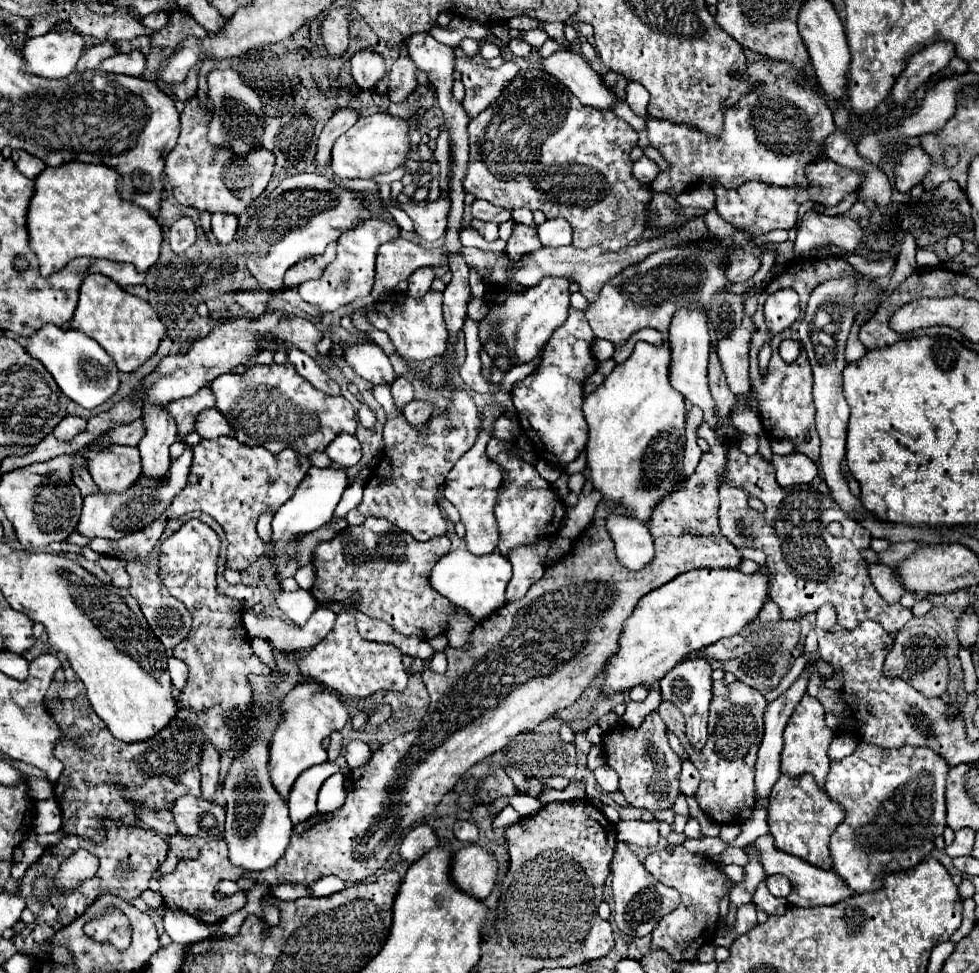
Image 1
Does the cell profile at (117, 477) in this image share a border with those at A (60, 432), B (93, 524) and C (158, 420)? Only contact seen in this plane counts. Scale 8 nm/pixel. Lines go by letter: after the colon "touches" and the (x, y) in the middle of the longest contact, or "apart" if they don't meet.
A: apart
B: touches (123, 491)
C: touches (140, 459)

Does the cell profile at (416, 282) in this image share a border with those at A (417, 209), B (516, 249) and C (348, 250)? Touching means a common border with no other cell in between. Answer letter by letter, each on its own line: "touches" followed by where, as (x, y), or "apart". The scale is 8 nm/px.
A: apart
B: apart
C: apart

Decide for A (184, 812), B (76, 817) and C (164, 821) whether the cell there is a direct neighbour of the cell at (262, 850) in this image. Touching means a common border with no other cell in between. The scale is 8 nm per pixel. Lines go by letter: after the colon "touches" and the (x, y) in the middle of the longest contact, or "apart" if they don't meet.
A: touches (224, 818)
B: touches (243, 747)
C: apart

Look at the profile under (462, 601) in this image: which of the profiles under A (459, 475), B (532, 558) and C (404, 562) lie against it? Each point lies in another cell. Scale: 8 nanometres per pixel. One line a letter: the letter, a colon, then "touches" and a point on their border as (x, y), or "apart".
A: touches (479, 554)
B: touches (509, 579)
C: touches (439, 592)

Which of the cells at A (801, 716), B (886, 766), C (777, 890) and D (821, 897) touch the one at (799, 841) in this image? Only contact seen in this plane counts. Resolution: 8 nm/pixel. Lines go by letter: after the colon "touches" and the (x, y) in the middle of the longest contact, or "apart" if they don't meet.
A: touches (802, 776)
B: touches (836, 826)
C: apart
D: touches (795, 855)

